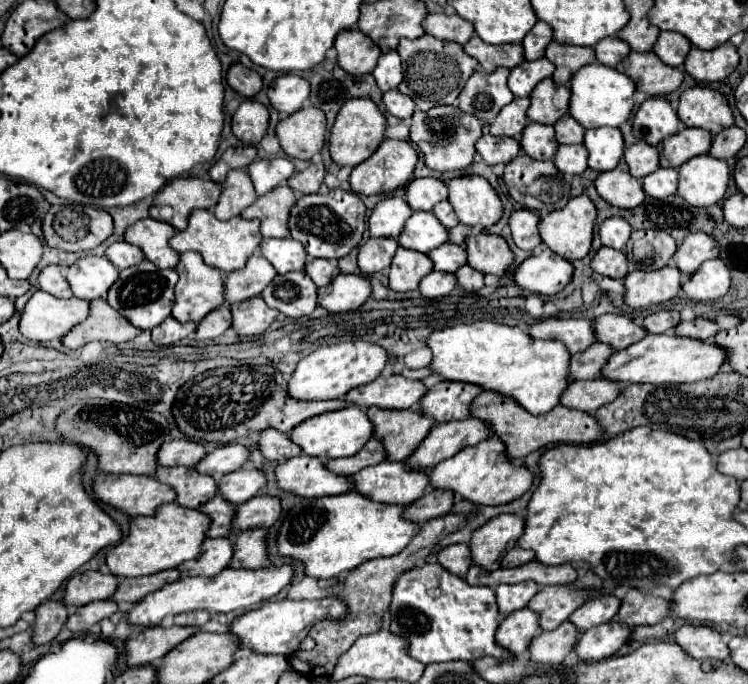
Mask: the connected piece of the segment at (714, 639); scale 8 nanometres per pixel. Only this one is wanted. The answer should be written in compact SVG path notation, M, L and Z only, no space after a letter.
M683 625L675 633L675 641L695 659L719 659L725 661L729 657L727 643L721 639L719 631L709 625Z

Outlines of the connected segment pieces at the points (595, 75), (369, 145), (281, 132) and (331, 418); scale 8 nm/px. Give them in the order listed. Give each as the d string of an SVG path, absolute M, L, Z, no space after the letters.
M589 63L587 67L579 69L571 81L571 101L569 101L569 115L579 121L585 129L595 127L619 127L625 123L633 111L633 93L635 83L627 79L627 75L619 73L601 63Z
M351 99L345 101L343 107L339 109L335 123L331 127L331 137L329 137L329 153L331 159L343 167L355 167L361 161L365 161L383 141L383 131L385 131L385 117L377 109L377 105L371 99Z
M303 107L303 109L295 111L291 117L281 119L275 127L275 133L277 133L281 149L285 151L287 157L297 157L297 159L309 161L315 153L319 153L319 149L325 143L325 115L323 115L323 111L319 111L315 107Z
M351 405L351 407L339 409L339 411L323 413L323 415L317 415L315 419L303 421L289 433L289 437L307 455L321 457L321 459L339 459L339 457L351 457L351 455L359 453L363 449L363 445L373 437L373 427L371 427L371 421L367 421L365 411Z

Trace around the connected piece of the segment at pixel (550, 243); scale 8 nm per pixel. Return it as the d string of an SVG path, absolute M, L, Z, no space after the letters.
M581 195L581 197L573 197L569 199L569 203L563 209L551 211L547 217L543 217L539 221L539 235L541 241L557 255L575 261L575 259L583 259L589 249L591 249L591 239L593 239L593 227L595 227L595 219L597 219L597 211L595 205L591 203L589 197Z

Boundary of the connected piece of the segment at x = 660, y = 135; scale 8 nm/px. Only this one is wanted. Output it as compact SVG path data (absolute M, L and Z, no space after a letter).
M663 97L645 99L633 117L633 135L637 141L659 145L665 137L677 133L681 121Z

